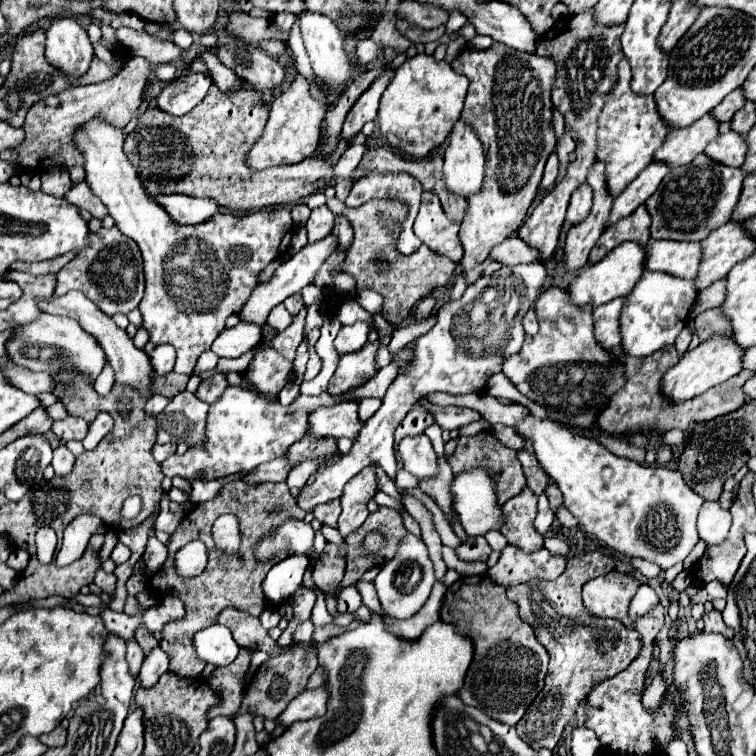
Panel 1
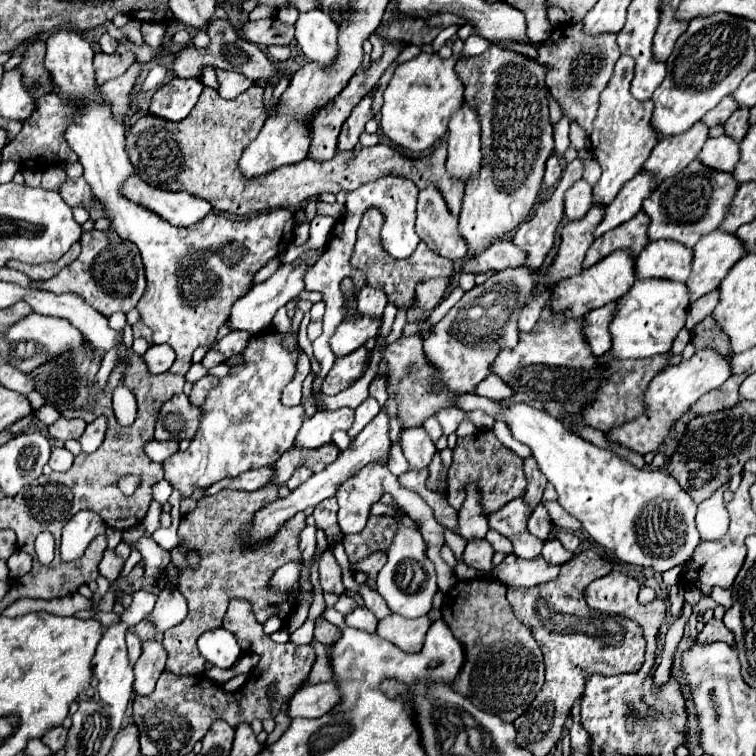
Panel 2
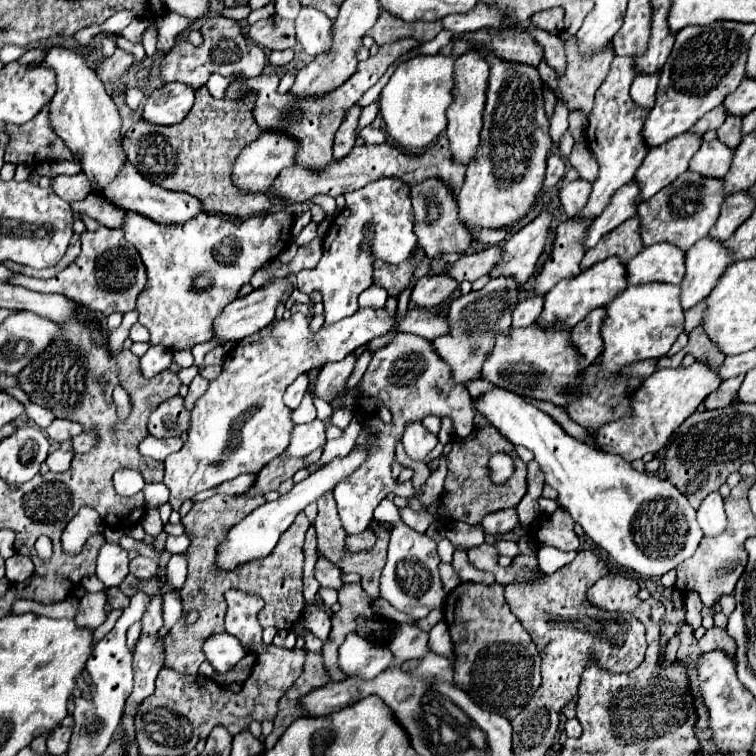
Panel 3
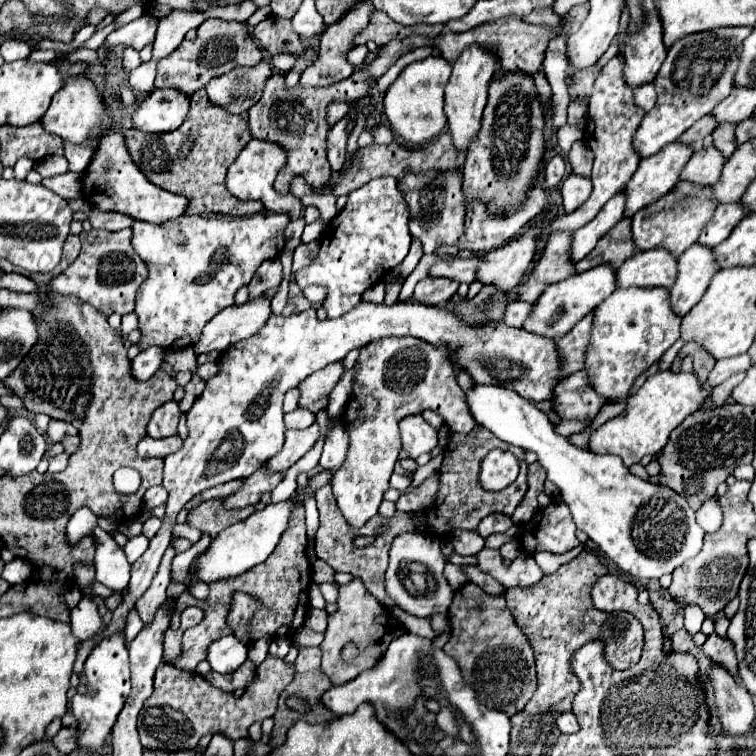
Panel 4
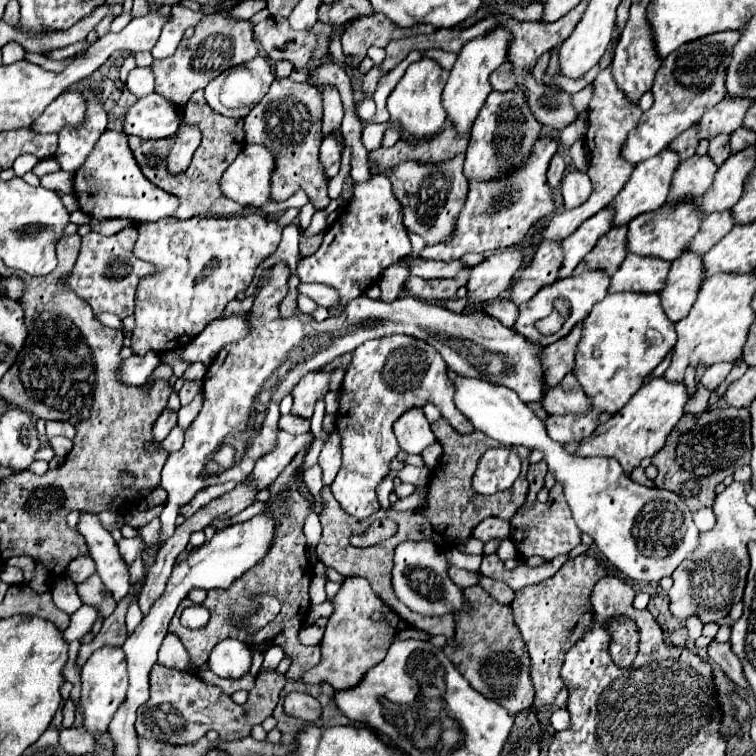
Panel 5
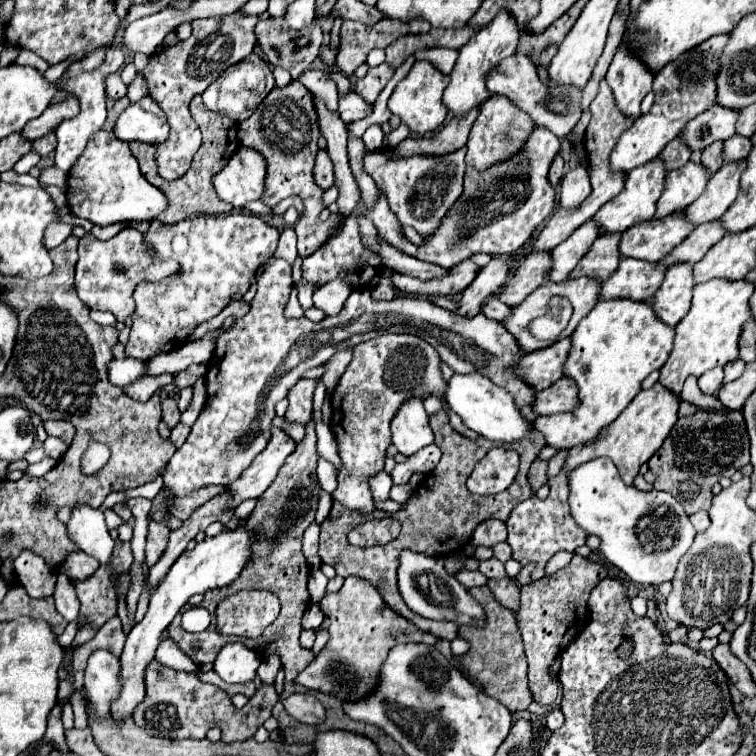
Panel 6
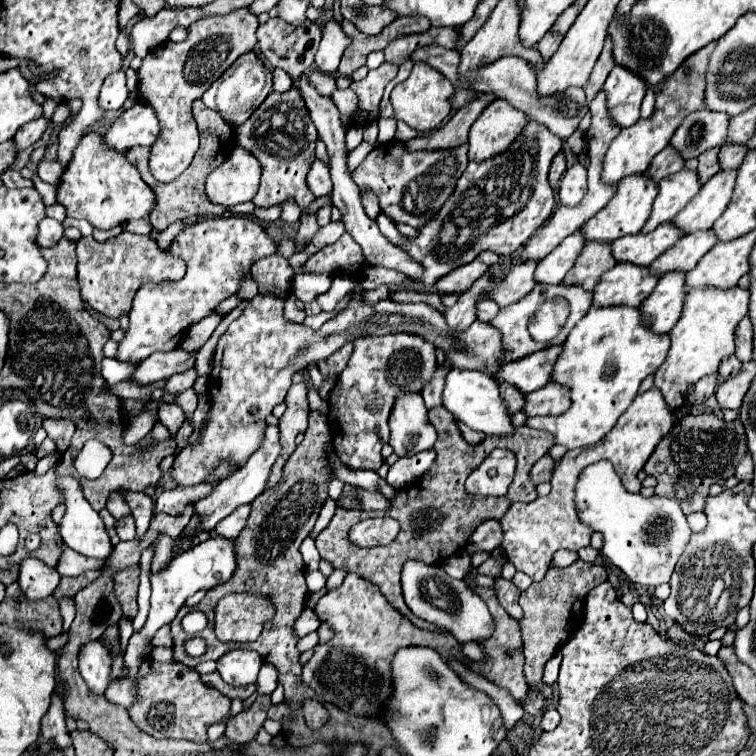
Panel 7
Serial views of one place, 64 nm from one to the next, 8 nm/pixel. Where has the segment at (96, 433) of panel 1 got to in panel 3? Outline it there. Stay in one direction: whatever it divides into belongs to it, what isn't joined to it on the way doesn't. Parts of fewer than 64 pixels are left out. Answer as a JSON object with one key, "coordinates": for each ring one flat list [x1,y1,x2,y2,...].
{"coordinates":[[94,428,82,432,80,436,76,436,76,438,72,440,74,452,88,452,88,450,94,448,94,444,96,444,96,430,94,430]]}

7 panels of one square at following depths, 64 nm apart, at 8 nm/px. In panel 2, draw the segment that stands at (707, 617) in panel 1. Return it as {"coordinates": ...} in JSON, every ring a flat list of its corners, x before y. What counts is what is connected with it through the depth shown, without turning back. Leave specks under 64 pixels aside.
{"coordinates":[[708,620,704,630,698,634,698,640,700,642,712,642,712,640,724,640,728,644,734,644,734,634,724,626,722,620]]}

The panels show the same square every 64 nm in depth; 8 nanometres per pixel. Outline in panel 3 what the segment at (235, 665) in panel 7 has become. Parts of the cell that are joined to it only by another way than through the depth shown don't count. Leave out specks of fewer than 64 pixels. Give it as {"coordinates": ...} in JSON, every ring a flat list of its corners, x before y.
{"coordinates":[[228,632,208,636,202,644,202,650,206,654,206,660,218,672,228,672,240,658,246,656,246,650,236,640,236,636,228,634]]}

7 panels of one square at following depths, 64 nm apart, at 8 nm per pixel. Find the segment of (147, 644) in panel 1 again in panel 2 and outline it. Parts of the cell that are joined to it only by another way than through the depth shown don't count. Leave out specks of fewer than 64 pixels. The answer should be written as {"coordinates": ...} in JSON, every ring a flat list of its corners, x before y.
{"coordinates":[[142,620,142,622,138,622,136,626,132,626,130,628,142,642,150,642,150,640,154,640,154,628,152,628,152,624,148,624,148,620]]}

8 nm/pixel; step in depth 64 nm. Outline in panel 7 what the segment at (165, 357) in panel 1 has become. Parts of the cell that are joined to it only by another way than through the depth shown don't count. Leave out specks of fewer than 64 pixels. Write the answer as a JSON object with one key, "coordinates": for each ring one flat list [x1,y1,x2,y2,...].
{"coordinates":[[106,358,102,372,104,372,104,380,108,380,108,384,118,384,118,382,130,380,132,372,136,372,136,364,120,362,118,358]]}

